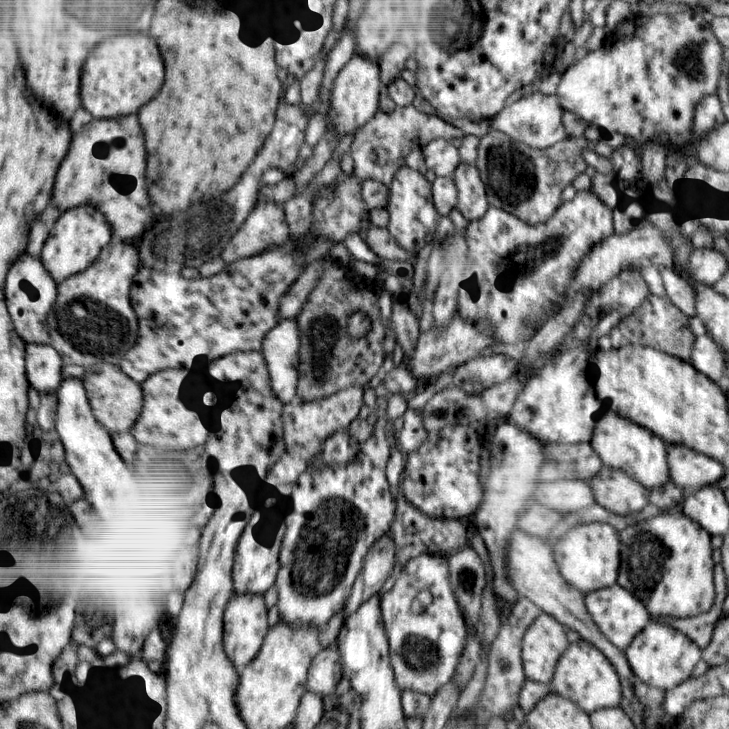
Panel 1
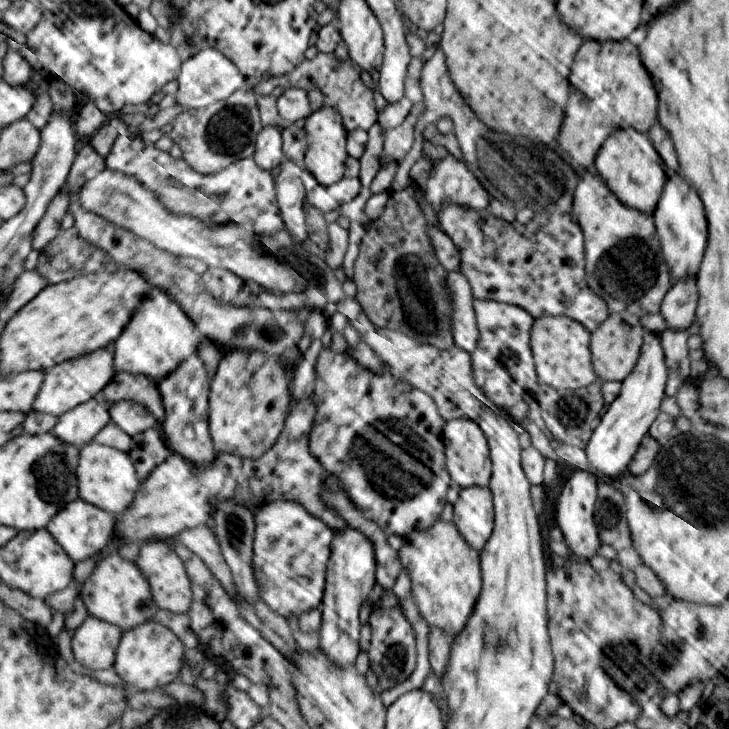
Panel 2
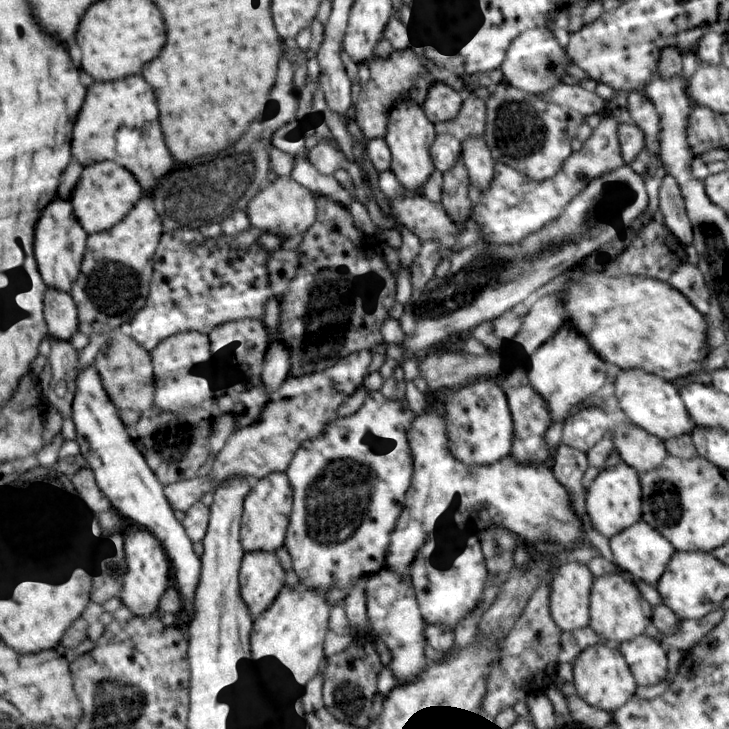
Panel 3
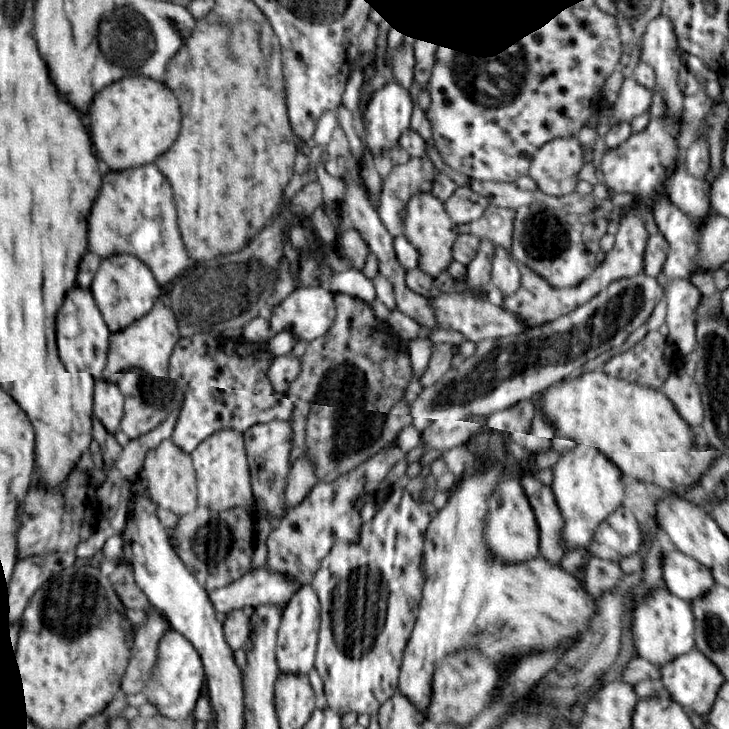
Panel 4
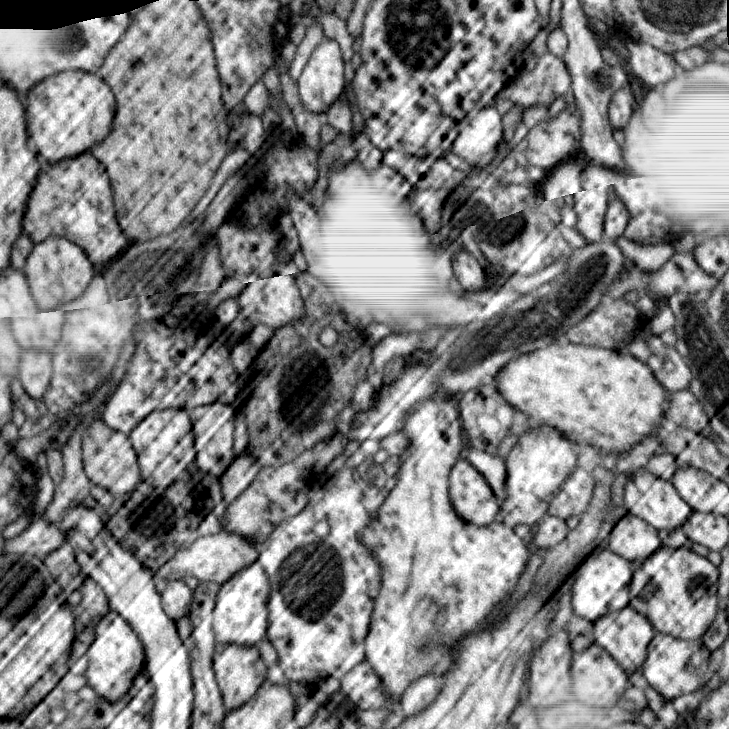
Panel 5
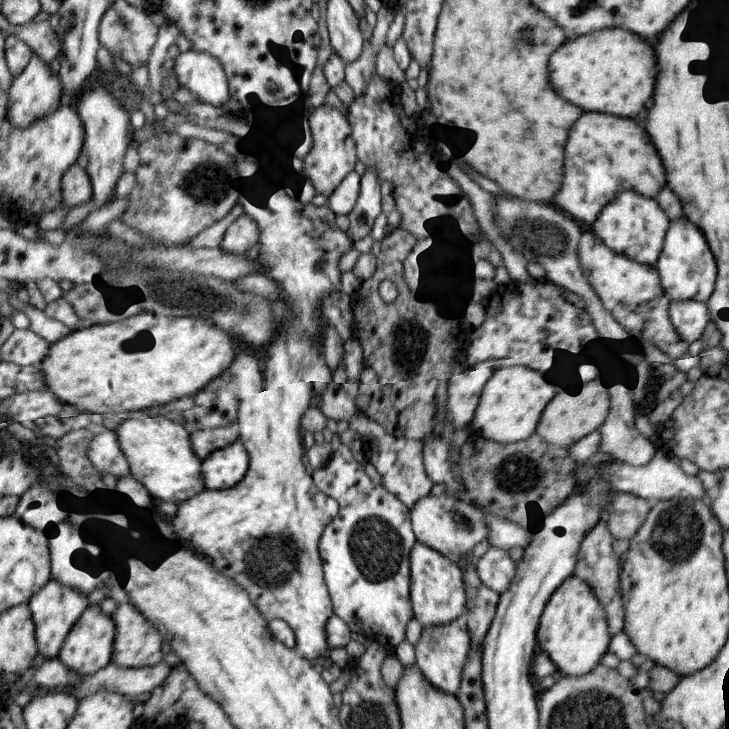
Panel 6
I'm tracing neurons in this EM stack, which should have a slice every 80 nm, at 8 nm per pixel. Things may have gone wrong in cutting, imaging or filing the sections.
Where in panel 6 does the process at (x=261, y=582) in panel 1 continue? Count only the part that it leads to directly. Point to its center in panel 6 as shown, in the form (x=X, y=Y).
(x=438, y=589)

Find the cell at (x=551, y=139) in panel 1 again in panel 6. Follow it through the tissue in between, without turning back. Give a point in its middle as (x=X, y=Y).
(x=200, y=74)

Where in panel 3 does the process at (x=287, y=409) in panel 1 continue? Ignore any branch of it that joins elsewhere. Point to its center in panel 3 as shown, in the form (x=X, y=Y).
(x=299, y=411)

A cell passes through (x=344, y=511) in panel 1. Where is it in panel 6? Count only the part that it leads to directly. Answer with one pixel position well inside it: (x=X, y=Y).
(x=363, y=556)

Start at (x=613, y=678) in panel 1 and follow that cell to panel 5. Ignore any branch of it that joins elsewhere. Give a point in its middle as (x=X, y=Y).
(x=598, y=680)

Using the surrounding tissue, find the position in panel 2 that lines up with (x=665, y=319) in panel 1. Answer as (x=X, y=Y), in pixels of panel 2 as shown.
(x=54, y=253)

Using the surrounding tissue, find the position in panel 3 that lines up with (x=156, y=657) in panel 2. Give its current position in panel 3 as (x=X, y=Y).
(x=596, y=674)

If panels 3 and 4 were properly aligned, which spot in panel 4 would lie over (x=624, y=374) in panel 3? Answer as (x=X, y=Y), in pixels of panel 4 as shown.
(x=650, y=487)

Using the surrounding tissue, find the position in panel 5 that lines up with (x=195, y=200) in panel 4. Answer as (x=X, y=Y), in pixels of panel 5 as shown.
(x=134, y=187)

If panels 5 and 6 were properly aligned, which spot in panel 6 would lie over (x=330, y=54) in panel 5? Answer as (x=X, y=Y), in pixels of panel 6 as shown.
(x=336, y=11)

